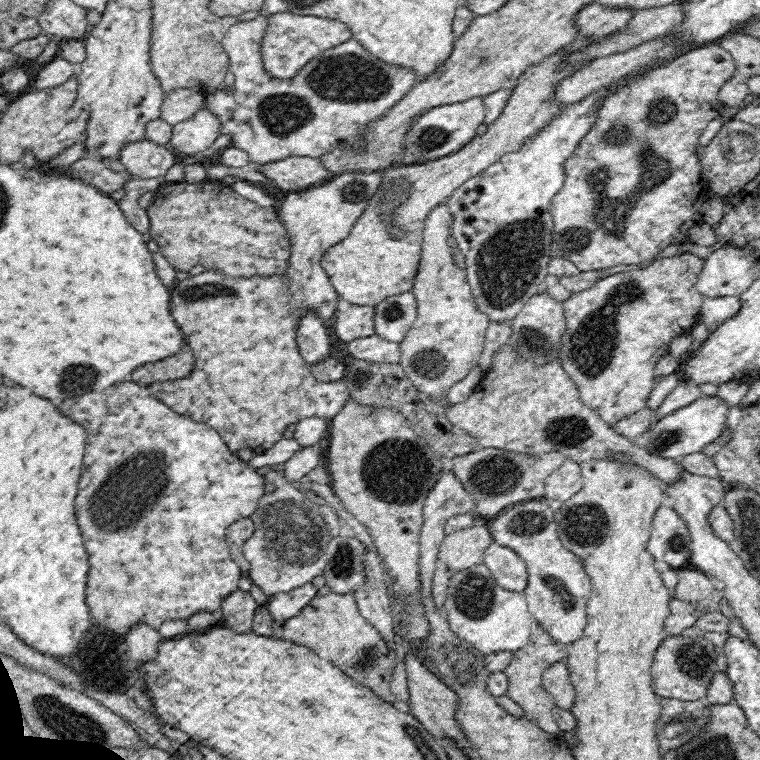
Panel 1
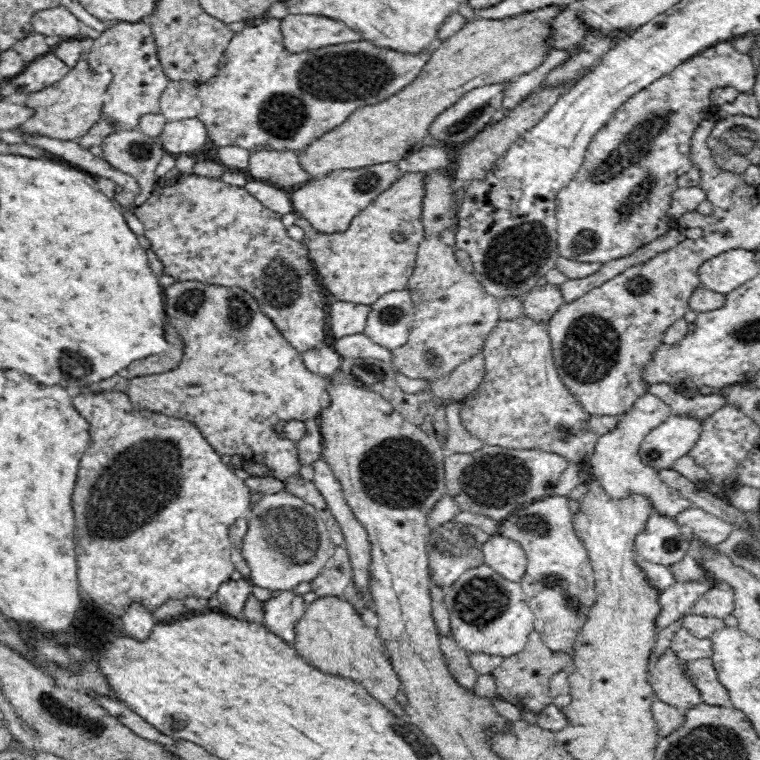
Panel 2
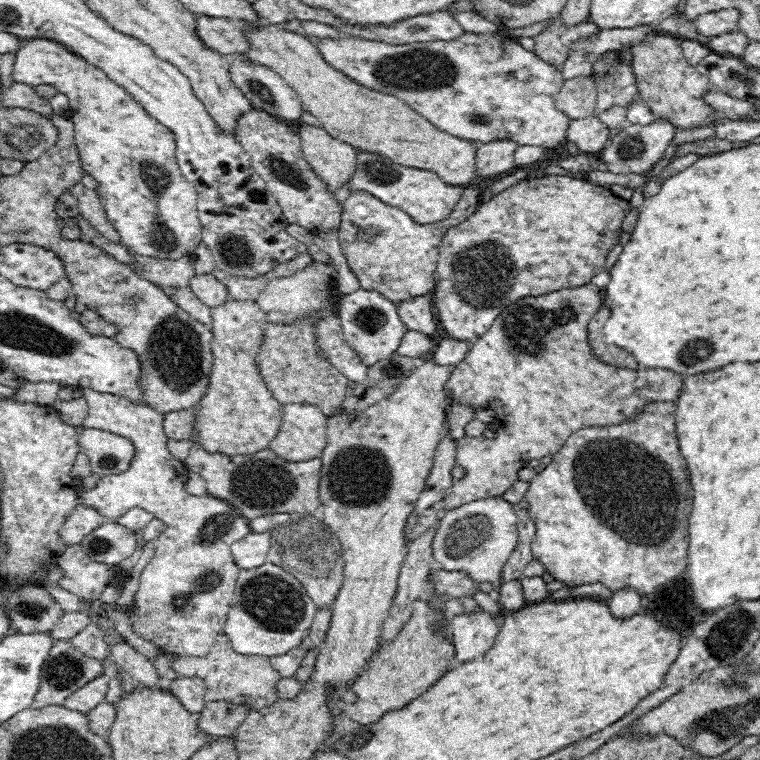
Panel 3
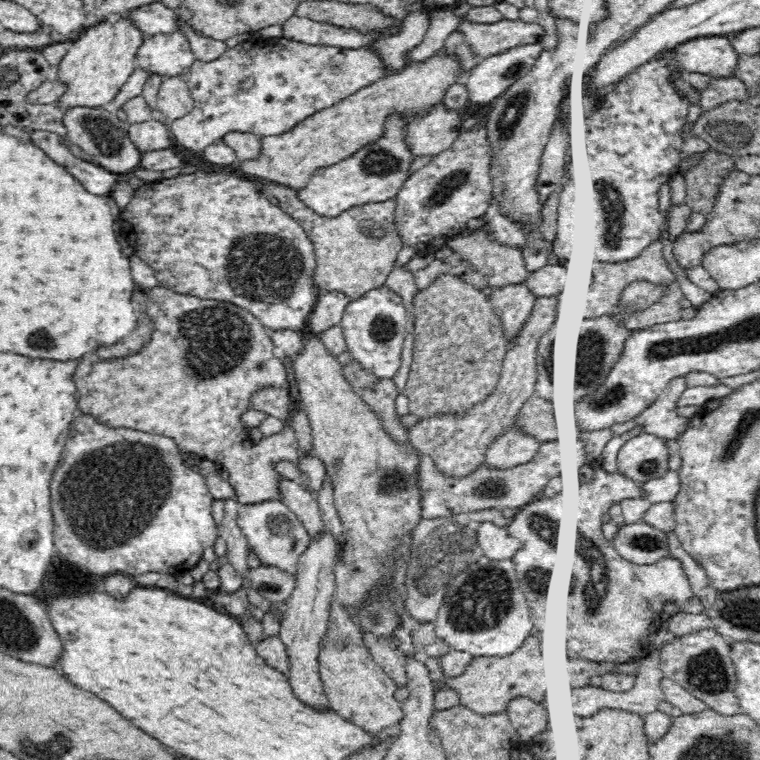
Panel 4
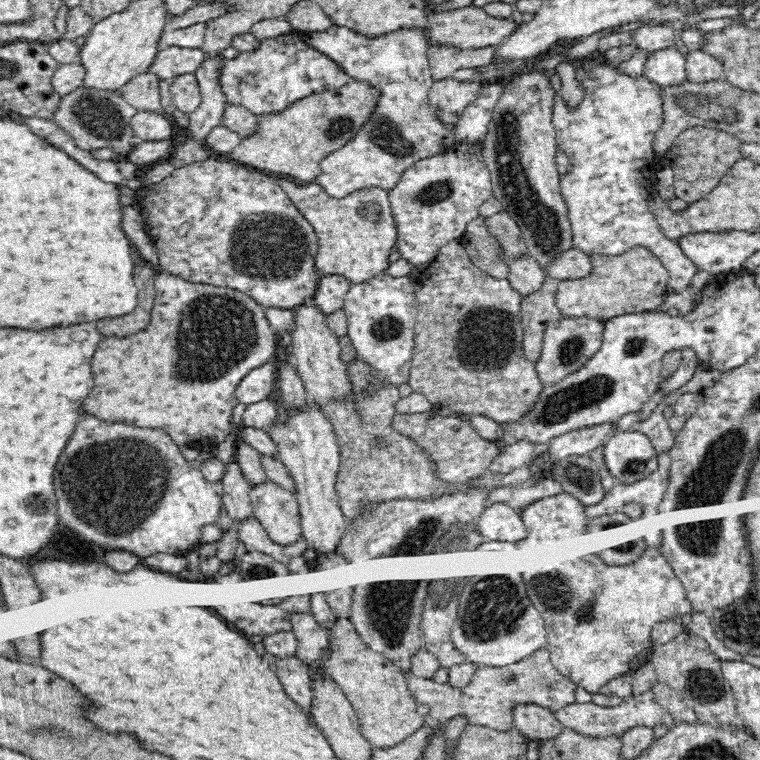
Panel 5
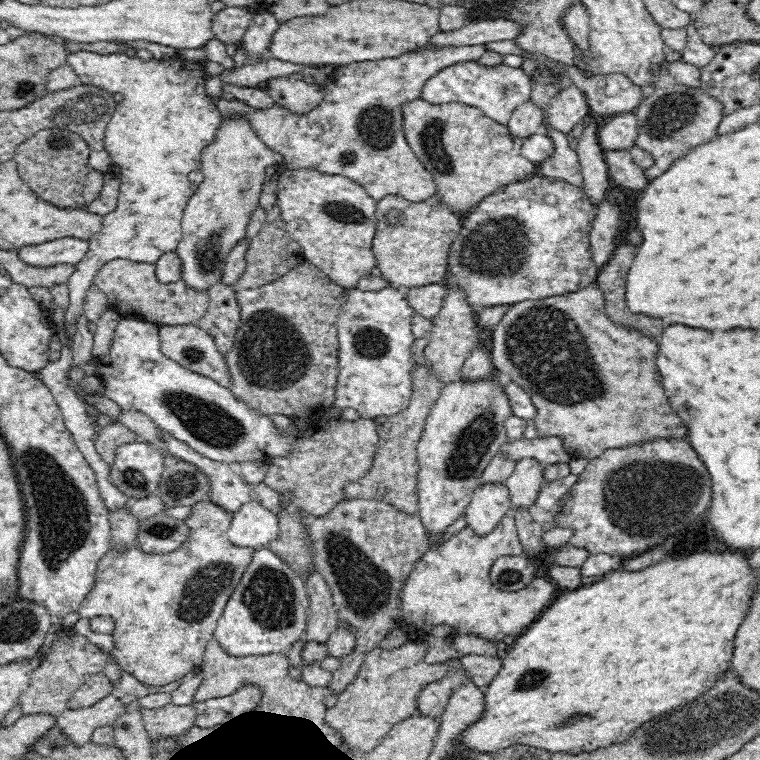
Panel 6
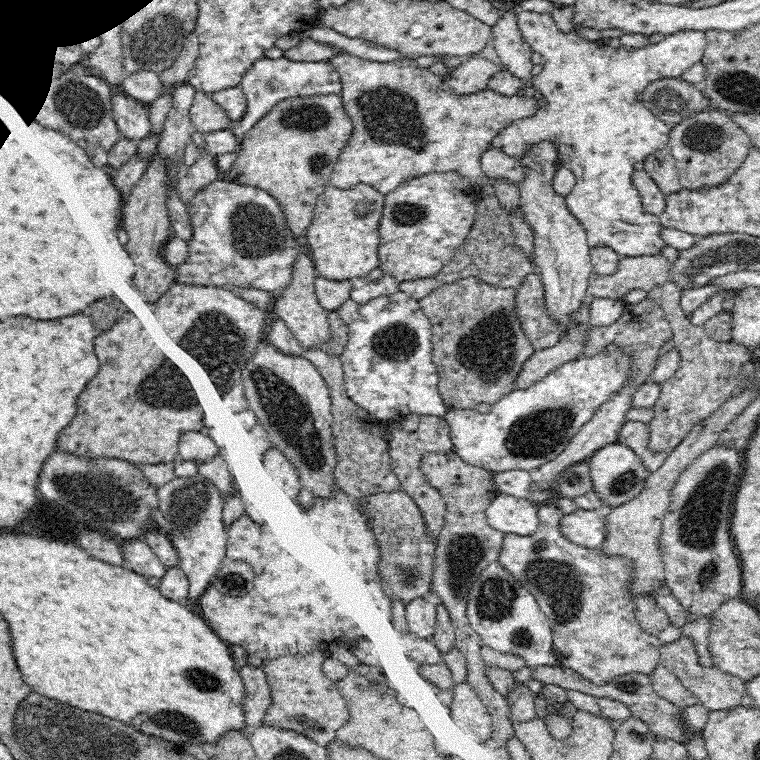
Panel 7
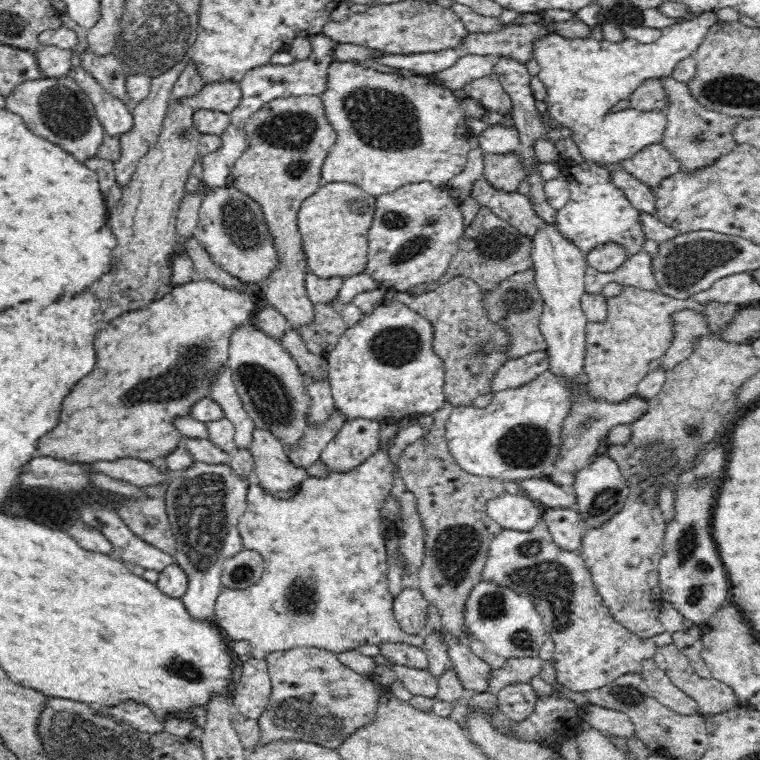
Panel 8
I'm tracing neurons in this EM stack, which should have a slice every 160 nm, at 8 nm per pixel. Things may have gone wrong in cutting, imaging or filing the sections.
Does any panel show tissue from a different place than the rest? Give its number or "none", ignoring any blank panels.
none

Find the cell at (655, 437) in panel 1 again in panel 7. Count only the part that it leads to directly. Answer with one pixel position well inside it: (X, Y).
(619, 476)

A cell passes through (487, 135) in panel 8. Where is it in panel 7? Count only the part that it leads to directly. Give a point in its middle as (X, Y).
(592, 115)

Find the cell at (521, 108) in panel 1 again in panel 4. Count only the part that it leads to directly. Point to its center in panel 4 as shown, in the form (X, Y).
(355, 252)

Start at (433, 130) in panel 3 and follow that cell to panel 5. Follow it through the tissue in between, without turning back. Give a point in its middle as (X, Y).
(293, 142)

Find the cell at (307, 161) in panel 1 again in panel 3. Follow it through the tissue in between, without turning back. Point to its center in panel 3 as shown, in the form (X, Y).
(493, 157)

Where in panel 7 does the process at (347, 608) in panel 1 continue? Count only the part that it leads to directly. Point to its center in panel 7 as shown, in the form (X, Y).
(378, 724)

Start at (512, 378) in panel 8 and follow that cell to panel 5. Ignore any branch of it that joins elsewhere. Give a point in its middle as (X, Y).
(570, 343)

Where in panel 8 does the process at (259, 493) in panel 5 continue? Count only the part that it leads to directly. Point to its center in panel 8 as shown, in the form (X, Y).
(276, 473)

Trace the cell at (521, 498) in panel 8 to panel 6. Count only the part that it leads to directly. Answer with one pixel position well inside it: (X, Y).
(252, 525)

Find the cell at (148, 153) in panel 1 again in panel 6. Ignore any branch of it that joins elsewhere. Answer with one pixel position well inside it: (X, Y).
(675, 118)

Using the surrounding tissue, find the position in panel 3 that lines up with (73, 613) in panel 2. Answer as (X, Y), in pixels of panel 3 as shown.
(686, 613)

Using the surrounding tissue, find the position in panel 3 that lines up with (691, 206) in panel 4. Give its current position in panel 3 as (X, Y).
(76, 206)

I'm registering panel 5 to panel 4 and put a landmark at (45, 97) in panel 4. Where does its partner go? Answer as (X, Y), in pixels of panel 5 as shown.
(53, 92)

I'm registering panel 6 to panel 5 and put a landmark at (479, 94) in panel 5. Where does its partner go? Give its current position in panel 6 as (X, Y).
(278, 106)

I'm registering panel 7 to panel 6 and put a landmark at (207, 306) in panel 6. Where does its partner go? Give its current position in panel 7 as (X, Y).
(556, 303)

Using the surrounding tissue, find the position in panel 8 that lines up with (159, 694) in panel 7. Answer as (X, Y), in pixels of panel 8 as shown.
(165, 690)

